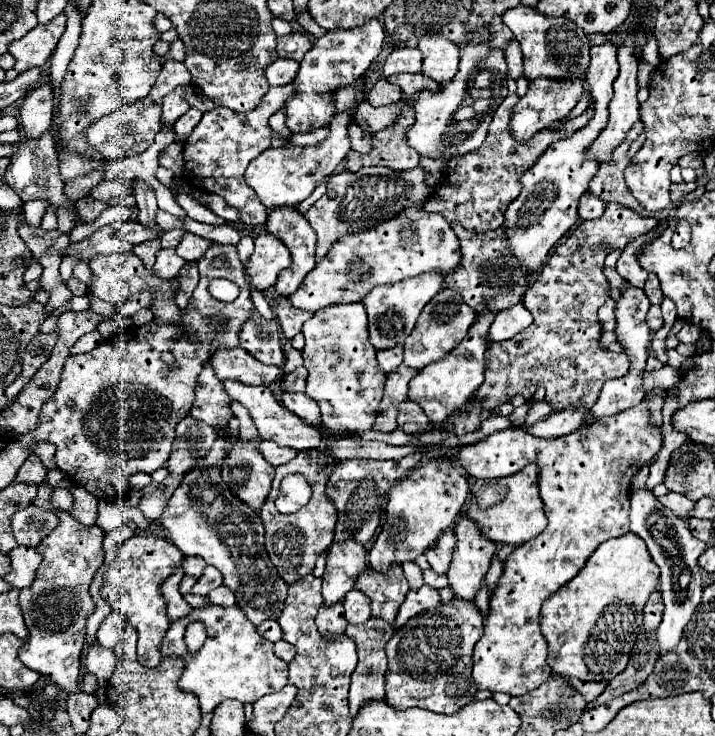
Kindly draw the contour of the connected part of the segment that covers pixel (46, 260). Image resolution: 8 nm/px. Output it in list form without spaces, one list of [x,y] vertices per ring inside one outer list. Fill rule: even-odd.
[[[25,220],[21,222],[19,236],[23,242],[29,246],[37,262],[43,266],[43,276],[41,276],[41,286],[49,292],[49,302],[45,304],[45,310],[51,312],[53,308],[65,306],[69,298],[73,296],[65,284],[61,284],[59,278],[59,264],[63,258],[63,250],[69,246],[69,236],[59,234],[55,230],[35,230]]]

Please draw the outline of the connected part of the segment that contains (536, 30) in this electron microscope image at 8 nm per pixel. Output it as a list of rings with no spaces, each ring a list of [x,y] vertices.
[[[517,6],[503,12],[503,24],[515,34],[517,42],[523,50],[523,64],[525,64],[525,78],[551,78],[551,80],[565,80],[565,78],[579,78],[585,82],[585,72],[589,68],[589,36],[573,24],[573,20],[565,18],[549,18],[529,6]]]

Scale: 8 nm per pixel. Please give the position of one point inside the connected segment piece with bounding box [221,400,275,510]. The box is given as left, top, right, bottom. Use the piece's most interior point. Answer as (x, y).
(244, 469)

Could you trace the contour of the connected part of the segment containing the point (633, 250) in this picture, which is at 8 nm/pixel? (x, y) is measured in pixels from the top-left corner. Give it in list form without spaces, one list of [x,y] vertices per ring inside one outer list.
[[[661,226],[653,228],[651,232],[643,234],[641,238],[637,236],[637,240],[629,242],[629,244],[621,250],[621,256],[619,256],[619,262],[617,262],[617,272],[619,272],[627,282],[631,282],[631,284],[637,286],[637,288],[643,288],[643,284],[645,284],[645,280],[647,280],[647,272],[645,272],[645,268],[641,268],[641,264],[639,264],[637,258],[639,258],[639,254],[643,252],[643,246],[647,244],[647,240],[655,238],[659,232],[661,232]]]

